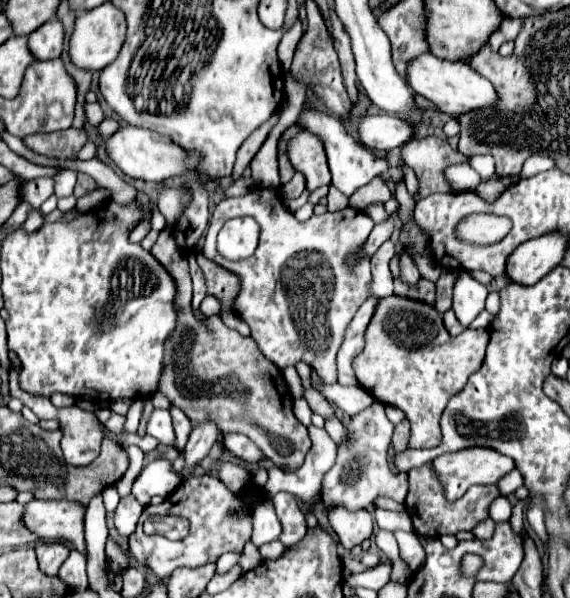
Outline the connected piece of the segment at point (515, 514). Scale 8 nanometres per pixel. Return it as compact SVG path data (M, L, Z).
M520 500L512 508L510 523L511 528L513 528L513 532L515 532L515 534L521 534L521 530L523 530L525 506L526 506L525 500Z

